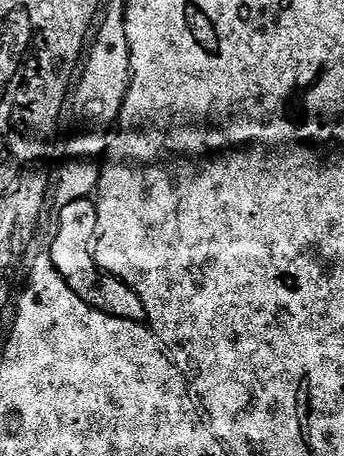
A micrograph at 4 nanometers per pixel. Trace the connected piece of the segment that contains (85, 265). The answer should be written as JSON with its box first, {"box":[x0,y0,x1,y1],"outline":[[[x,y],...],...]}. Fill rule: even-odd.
{"box":[50,199,147,323],"outline":[[[85,199],[74,203],[66,203],[66,207],[62,207],[60,212],[60,222],[56,225],[56,233],[50,238],[50,251],[53,255],[52,266],[54,267],[54,272],[56,272],[56,278],[62,283],[66,283],[68,289],[77,290],[79,288],[78,281],[71,273],[92,272],[94,274],[86,281],[89,293],[87,293],[87,296],[95,302],[96,309],[102,311],[102,315],[110,315],[111,317],[137,323],[147,322],[146,307],[142,307],[142,299],[138,299],[136,292],[125,281],[119,281],[114,275],[101,271],[96,262],[95,252],[91,251],[95,236],[95,200]],[[80,251],[84,252],[84,254],[80,254]],[[68,255],[69,257],[66,257]]]}

